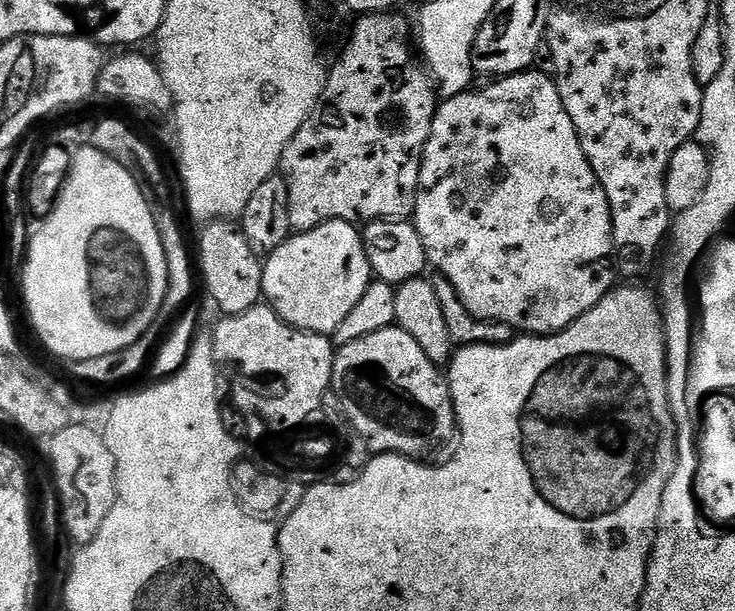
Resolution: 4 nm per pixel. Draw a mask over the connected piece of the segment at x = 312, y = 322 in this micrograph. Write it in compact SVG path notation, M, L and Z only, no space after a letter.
M331 220L309 232L297 232L289 236L286 242L282 242L282 246L278 246L278 250L266 257L263 266L262 296L268 307L275 310L292 328L301 328L304 332L316 332L326 337L331 337L338 326L342 326L346 314L354 310L354 305L362 298L362 294L366 294L374 279L372 267L366 258L361 229L345 220Z

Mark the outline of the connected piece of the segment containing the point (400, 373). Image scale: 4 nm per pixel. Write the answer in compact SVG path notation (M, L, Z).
M395 326L386 330L378 330L374 334L366 334L366 338L358 338L358 342L350 342L346 346L342 346L336 352L336 360L332 363L332 386L331 391L336 392L336 400L340 403L340 408L344 411L344 416L349 420L351 431L359 434L366 442L369 453L383 454L385 452L394 452L409 458L419 457L419 452L428 452L431 448L436 448L451 432L457 431L456 411L452 405L452 391L448 389L448 381L445 373L442 371L441 365L430 362L430 358L426 358L426 354L422 351L422 346L418 346L418 342L414 342L414 338L410 338L410 334L406 334L406 330Z

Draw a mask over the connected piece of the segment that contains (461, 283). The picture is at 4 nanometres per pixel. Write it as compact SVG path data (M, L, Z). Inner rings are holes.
M540 70L515 72L513 76L505 76L489 84L492 85L481 92L469 90L460 96L449 96L437 107L430 138L424 147L424 165L420 168L420 185L416 191L414 223L418 238L422 238L429 265L433 269L436 267L435 271L445 276L450 286L454 286L462 306L466 306L471 316L505 324L524 334L551 336L553 332L561 332L582 318L582 314L589 312L614 287L612 272L604 261L614 252L610 202L606 198L606 190L602 190L602 182L598 182L582 150L578 130L574 130L574 122L570 122L570 114L566 114L566 106L562 106L558 86L551 75Z

